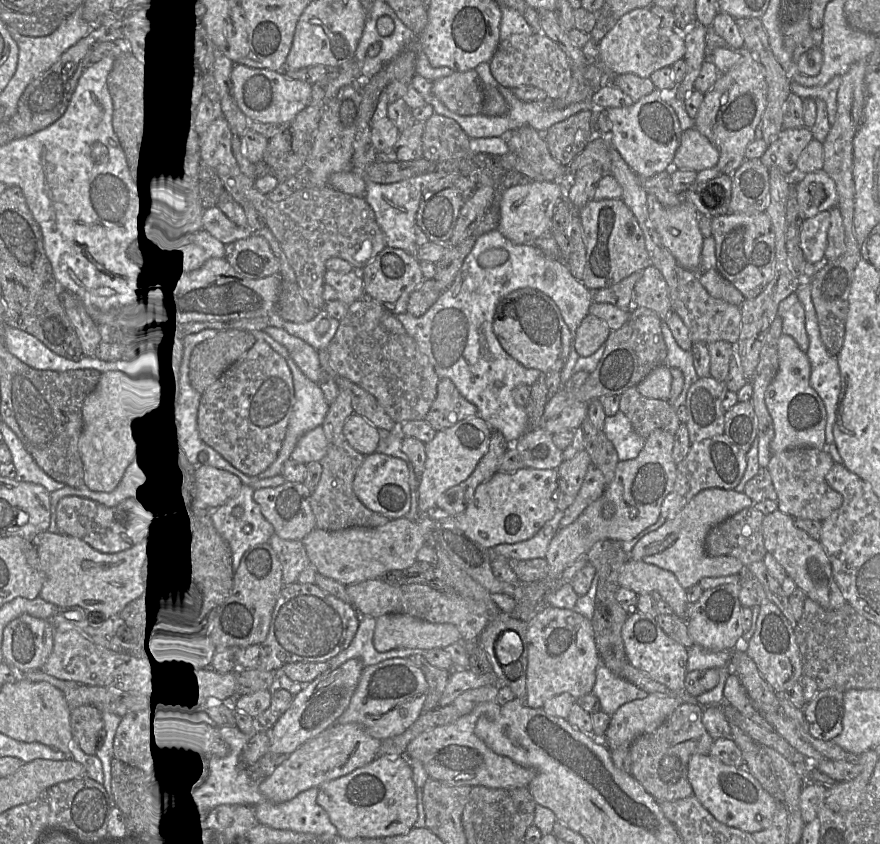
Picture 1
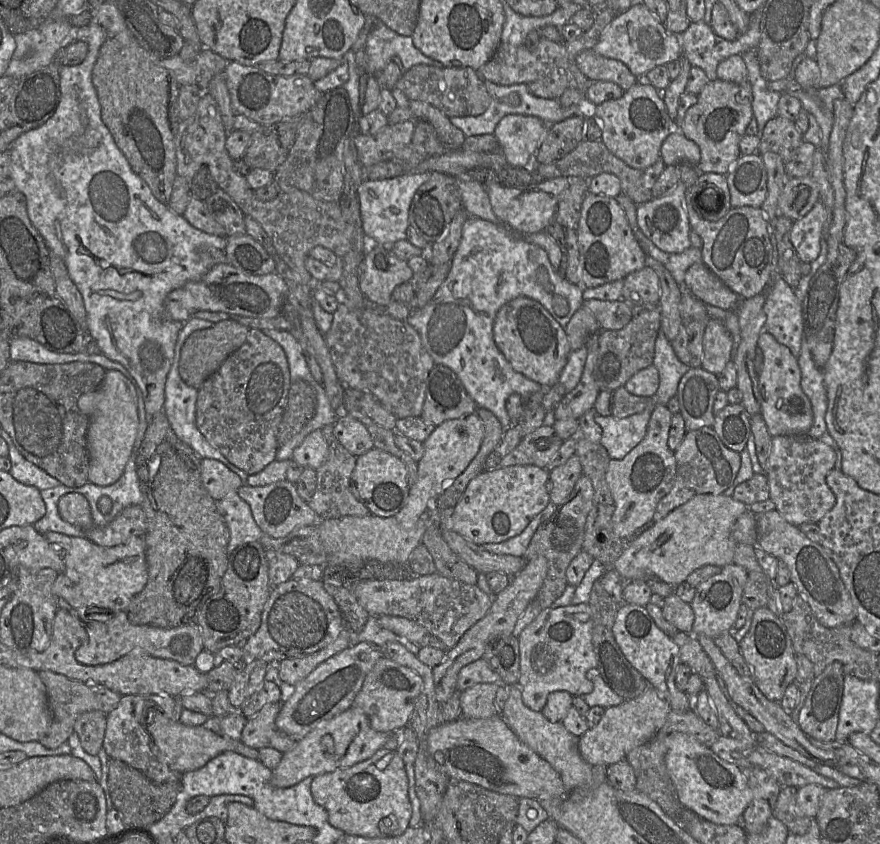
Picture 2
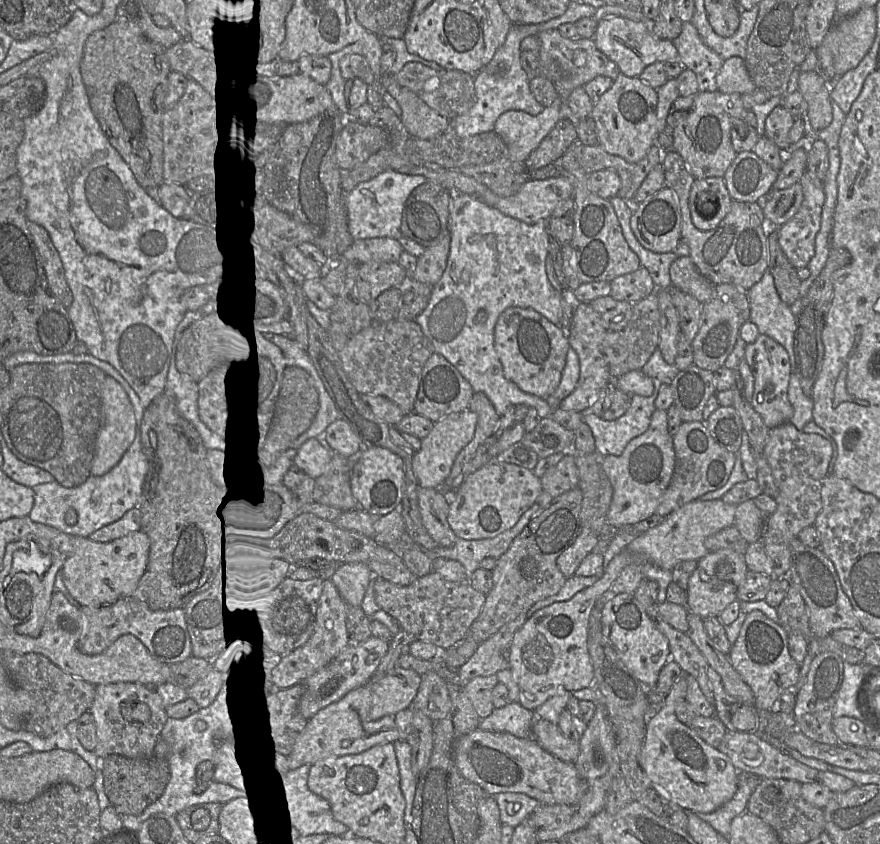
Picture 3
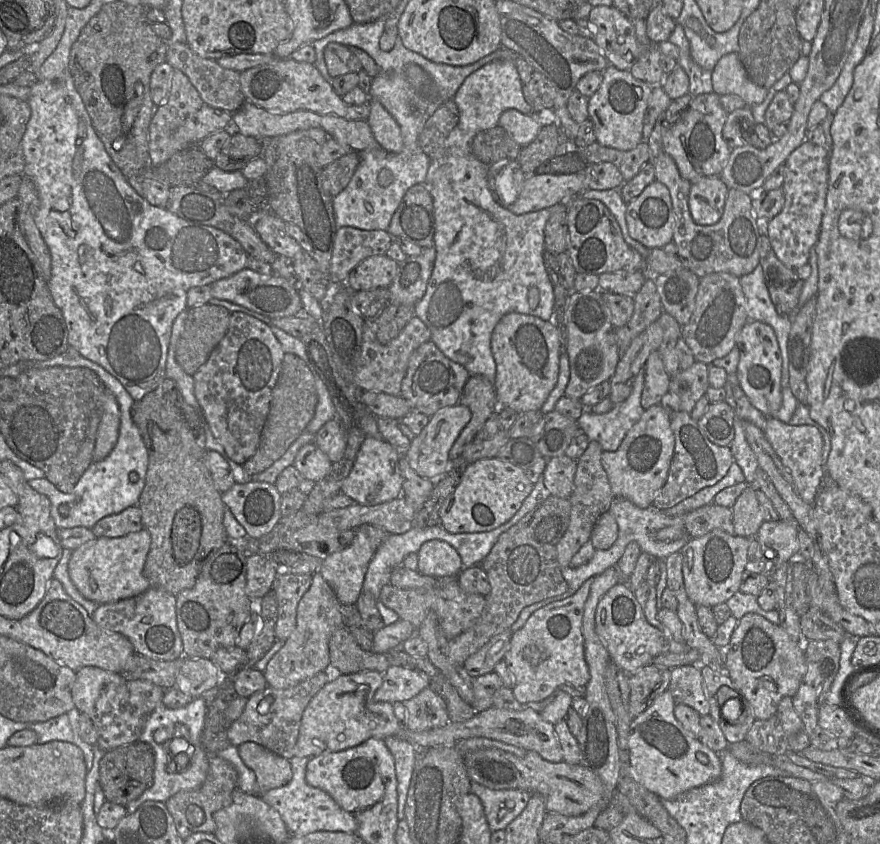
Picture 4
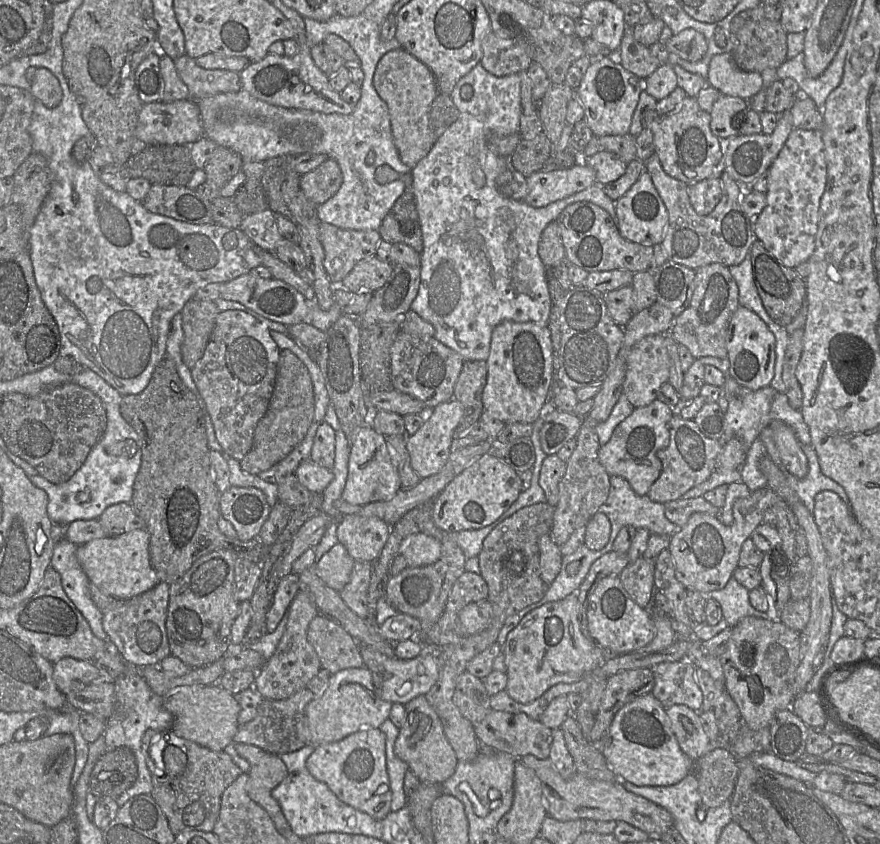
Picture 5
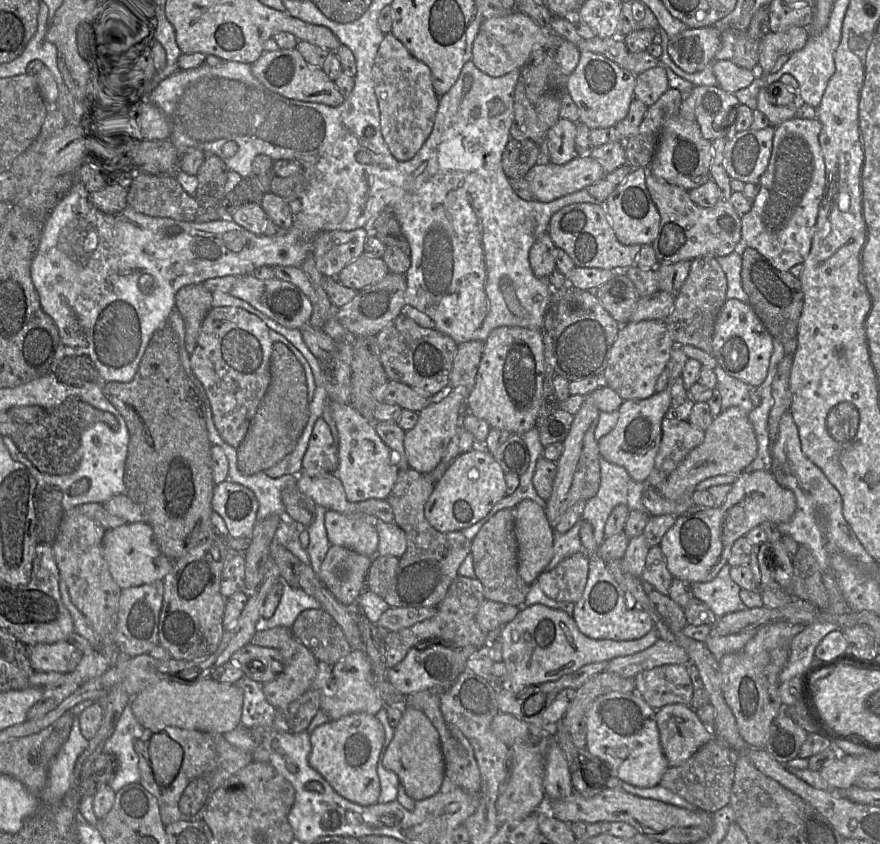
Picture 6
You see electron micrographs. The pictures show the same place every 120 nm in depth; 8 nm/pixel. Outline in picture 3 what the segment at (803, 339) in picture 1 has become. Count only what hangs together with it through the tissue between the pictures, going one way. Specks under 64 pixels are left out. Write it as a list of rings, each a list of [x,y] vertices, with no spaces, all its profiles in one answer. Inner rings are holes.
[[[767,270],[746,293],[750,307],[749,321],[758,333],[780,343],[787,350],[789,359],[794,359],[795,315],[779,297],[772,274]]]

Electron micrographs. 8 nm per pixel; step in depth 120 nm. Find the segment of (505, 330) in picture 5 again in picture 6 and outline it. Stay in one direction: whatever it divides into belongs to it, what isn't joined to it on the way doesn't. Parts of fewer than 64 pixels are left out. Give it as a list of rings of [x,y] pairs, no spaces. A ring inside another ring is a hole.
[[[502,326],[495,328],[484,342],[474,386],[465,400],[464,413],[485,420],[491,428],[523,435],[538,419],[545,370],[544,344],[539,329]]]

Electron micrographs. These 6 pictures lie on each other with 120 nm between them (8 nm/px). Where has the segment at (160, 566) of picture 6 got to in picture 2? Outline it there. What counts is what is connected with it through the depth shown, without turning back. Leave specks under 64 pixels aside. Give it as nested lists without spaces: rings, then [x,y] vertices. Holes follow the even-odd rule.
[[[57,532],[43,534],[53,546],[59,546],[65,553],[65,569],[57,576],[52,593],[57,599],[62,599],[71,609],[98,606],[111,609],[114,614],[125,611],[132,599],[145,587],[148,580],[146,563],[146,544],[144,537],[131,537],[123,544],[113,547],[102,547],[94,544],[85,536],[70,537]]]

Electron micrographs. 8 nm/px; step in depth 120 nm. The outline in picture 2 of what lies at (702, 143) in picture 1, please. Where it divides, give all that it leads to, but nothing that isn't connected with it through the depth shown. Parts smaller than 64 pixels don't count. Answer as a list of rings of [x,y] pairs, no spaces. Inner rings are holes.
[[[678,130],[669,134],[663,141],[660,157],[666,166],[676,166],[681,163],[697,166],[701,158],[701,152],[694,141]]]

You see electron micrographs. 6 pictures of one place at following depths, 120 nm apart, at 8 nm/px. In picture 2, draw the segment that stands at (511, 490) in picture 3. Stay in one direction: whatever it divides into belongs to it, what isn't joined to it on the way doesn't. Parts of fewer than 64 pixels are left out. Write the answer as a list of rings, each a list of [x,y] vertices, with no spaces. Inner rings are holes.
[[[514,465],[487,469],[468,484],[450,512],[441,512],[440,530],[449,529],[479,545],[505,542],[521,534],[551,501],[546,468]]]

